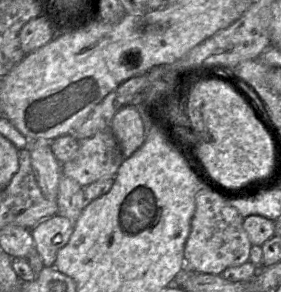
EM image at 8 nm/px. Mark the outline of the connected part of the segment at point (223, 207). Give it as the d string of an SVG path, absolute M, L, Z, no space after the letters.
M206 188L196 194L195 203L190 234L184 247L186 266L195 272L220 275L229 267L248 262L252 244L243 228L244 218L240 213L228 201Z

